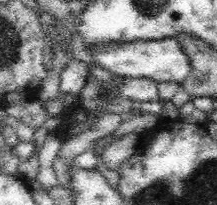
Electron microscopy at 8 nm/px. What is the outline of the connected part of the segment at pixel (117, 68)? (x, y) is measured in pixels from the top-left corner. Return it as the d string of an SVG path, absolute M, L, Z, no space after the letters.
M163 39L161 41L135 41L135 43L111 43L107 47L93 49L93 60L101 67L111 71L119 77L129 79L149 79L155 83L170 81L177 83L180 87L191 73L191 61L181 44L175 39Z

